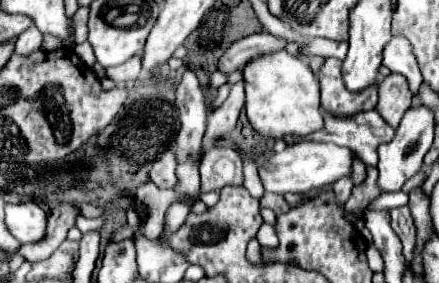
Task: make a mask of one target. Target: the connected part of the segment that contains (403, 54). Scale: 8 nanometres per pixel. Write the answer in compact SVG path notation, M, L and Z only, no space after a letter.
M392 37L392 41L386 45L384 65L392 73L400 73L408 79L410 91L414 95L414 105L420 105L418 103L418 91L420 91L420 85L422 85L422 75L420 75L416 57L412 55L412 47L404 37Z

